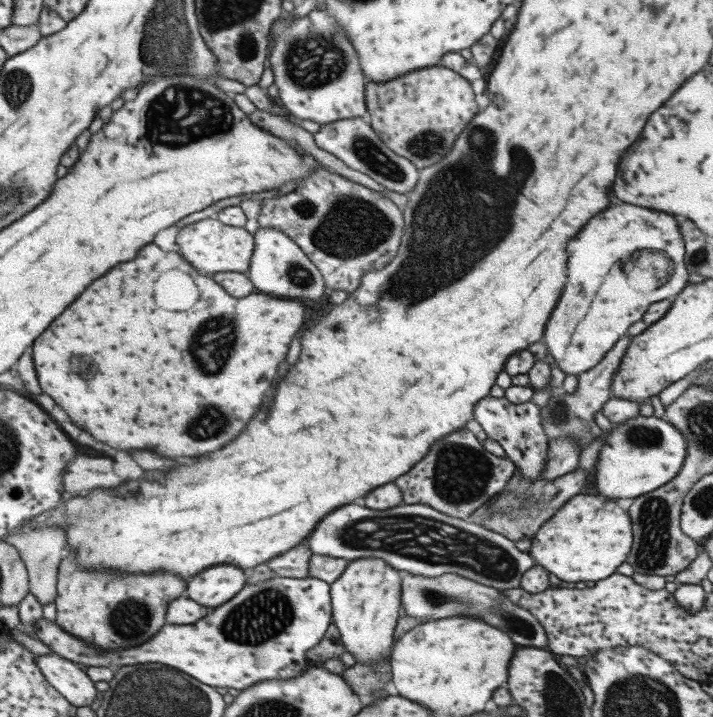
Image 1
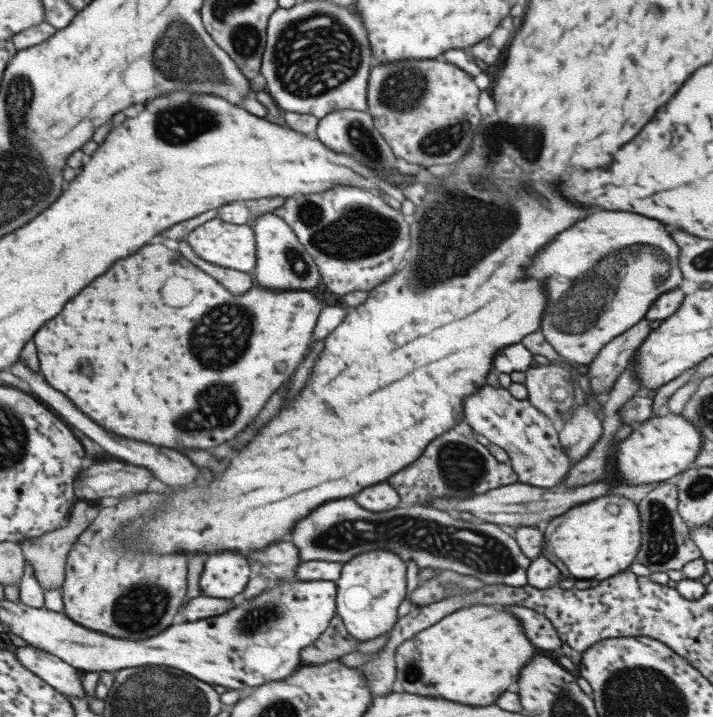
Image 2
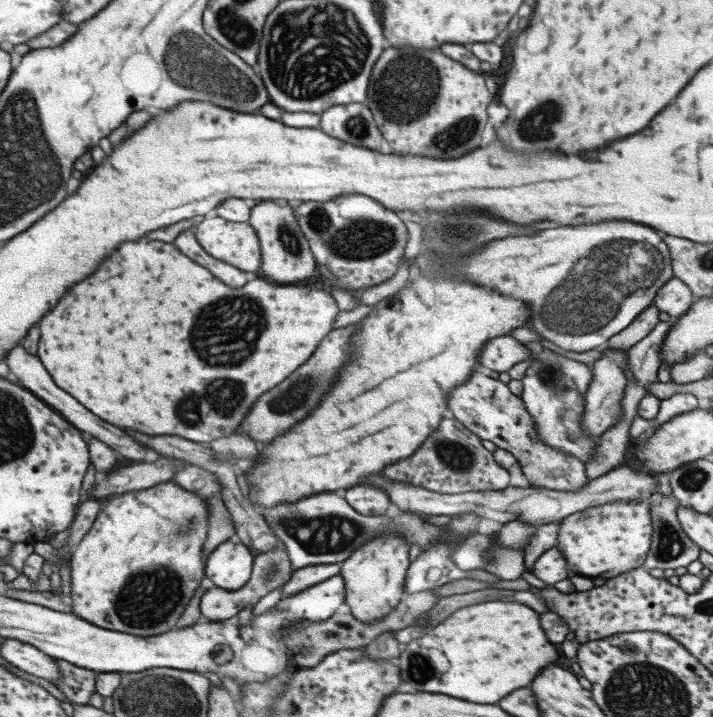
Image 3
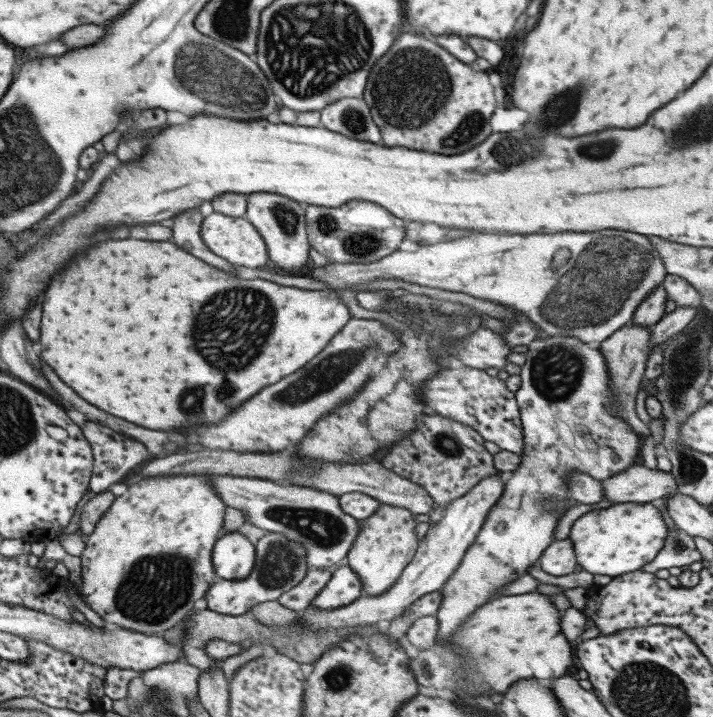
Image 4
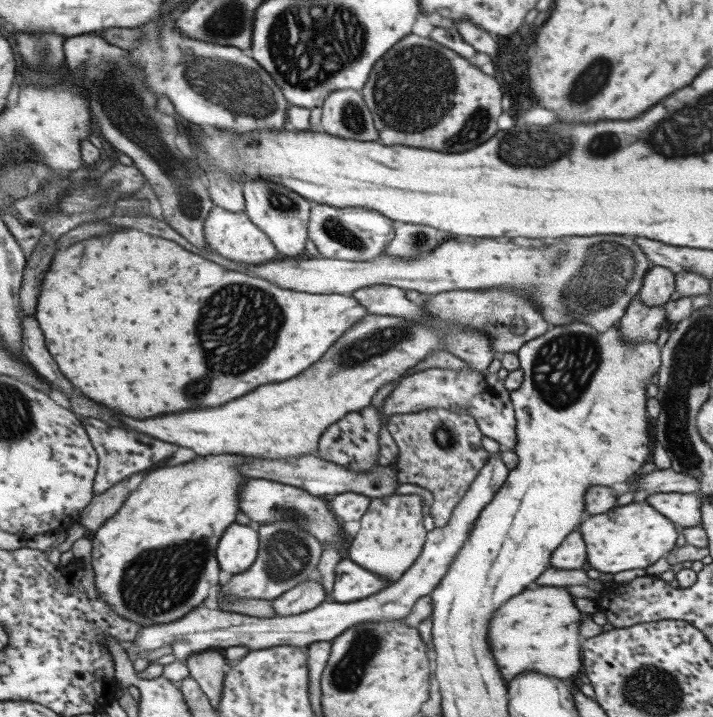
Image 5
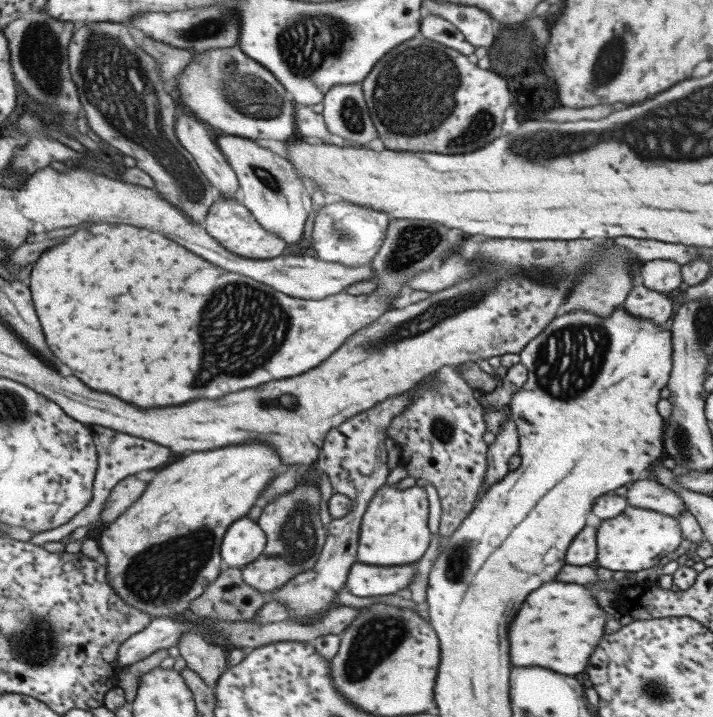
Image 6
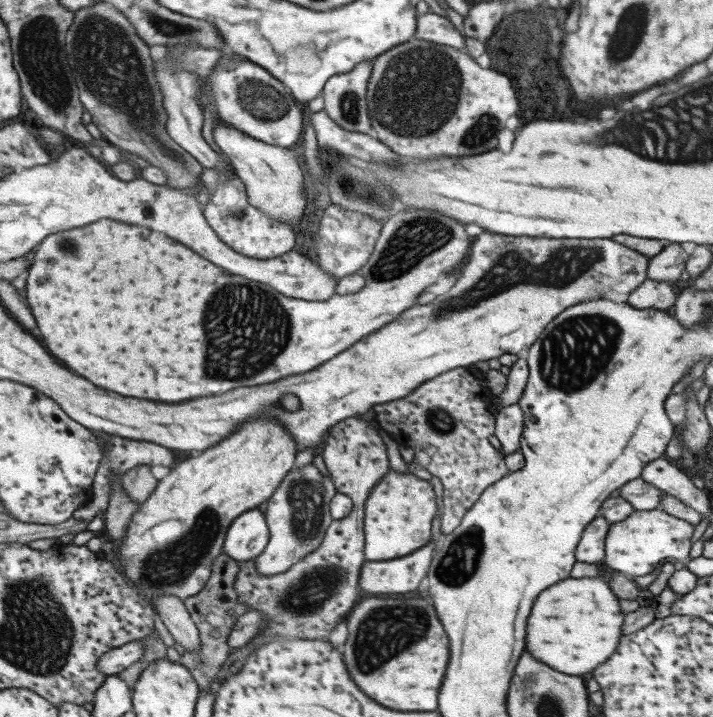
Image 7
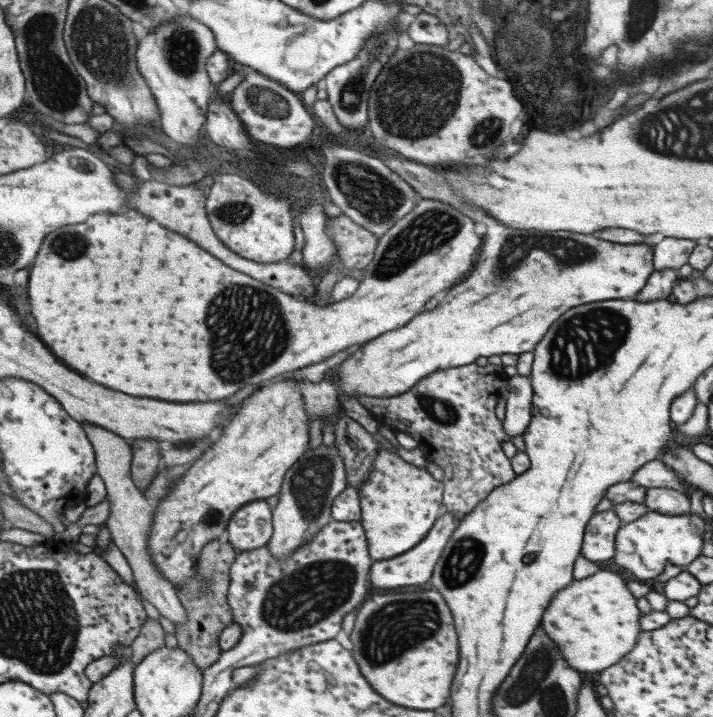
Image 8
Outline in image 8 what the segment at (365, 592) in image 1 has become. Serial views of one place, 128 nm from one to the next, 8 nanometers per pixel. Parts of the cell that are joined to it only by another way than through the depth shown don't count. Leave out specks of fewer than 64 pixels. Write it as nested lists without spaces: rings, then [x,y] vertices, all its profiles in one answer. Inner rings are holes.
[[[377,449],[377,456],[357,490],[360,523],[372,561],[387,560],[413,548],[433,526],[441,504],[443,484],[425,470],[403,461],[395,452]]]

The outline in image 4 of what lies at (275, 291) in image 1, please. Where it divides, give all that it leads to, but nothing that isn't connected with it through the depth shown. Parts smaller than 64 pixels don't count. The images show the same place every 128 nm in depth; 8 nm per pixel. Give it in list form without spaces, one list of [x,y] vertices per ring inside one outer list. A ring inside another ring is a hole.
[[[271,192],[247,194],[243,217],[255,227],[263,239],[267,248],[269,267],[272,270],[293,275],[293,272],[301,272],[307,266],[309,262],[307,250],[310,246],[305,230],[305,207],[307,207],[305,203],[295,202],[295,200],[289,200],[285,196],[271,194]]]

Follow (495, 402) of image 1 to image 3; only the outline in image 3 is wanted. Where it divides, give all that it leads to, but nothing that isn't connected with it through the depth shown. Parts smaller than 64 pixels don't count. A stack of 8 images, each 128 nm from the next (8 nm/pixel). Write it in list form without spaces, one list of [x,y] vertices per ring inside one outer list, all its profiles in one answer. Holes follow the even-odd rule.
[[[474,369],[461,387],[451,390],[447,404],[449,417],[461,422],[481,441],[487,440],[495,447],[509,451],[531,487],[575,491],[589,481],[584,464],[575,456],[544,444],[538,438],[535,423],[531,422],[521,398],[511,394],[506,384],[489,378],[486,371]]]

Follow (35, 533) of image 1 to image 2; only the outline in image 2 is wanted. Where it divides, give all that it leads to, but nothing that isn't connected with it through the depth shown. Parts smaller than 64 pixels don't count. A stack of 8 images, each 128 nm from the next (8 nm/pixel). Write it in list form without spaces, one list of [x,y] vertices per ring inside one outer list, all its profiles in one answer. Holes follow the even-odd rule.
[[[76,499],[67,516],[68,524],[66,526],[47,531],[41,536],[26,538],[17,542],[20,546],[23,558],[26,562],[29,562],[29,566],[33,568],[33,576],[36,578],[39,588],[43,591],[55,590],[62,585],[67,553],[69,553],[69,549],[71,549],[71,545],[73,545],[75,539],[77,539],[88,525],[85,518],[85,510],[87,510],[89,505],[90,503],[87,500]]]

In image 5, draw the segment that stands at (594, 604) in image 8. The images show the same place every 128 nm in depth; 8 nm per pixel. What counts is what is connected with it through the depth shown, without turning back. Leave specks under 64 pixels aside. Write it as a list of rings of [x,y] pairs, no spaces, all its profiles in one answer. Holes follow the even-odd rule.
[[[553,586],[523,590],[519,596],[507,600],[507,604],[499,605],[487,623],[487,644],[503,680],[508,683],[513,676],[529,670],[559,679],[574,675],[581,664],[579,640],[577,640],[577,618],[579,618],[579,612],[571,604],[571,596],[563,588],[553,588]]]

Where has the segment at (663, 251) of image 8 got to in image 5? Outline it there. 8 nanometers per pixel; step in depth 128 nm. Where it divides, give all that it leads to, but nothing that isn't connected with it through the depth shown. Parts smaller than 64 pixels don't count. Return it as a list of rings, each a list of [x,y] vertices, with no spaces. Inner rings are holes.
[[[652,265],[645,272],[637,295],[646,306],[662,306],[674,290],[674,273],[665,266]]]

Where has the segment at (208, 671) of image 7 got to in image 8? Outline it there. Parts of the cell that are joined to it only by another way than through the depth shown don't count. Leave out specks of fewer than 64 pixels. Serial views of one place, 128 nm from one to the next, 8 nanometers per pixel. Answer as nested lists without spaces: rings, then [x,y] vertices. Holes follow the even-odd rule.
[[[217,538],[207,542],[195,560],[195,574],[181,584],[175,584],[177,599],[185,609],[185,622],[182,626],[175,624],[174,636],[176,646],[191,658],[191,662],[201,670],[209,668],[217,660],[220,649],[218,636],[231,624],[231,607],[227,604],[228,574],[235,560],[235,550],[229,542],[219,542]]]

